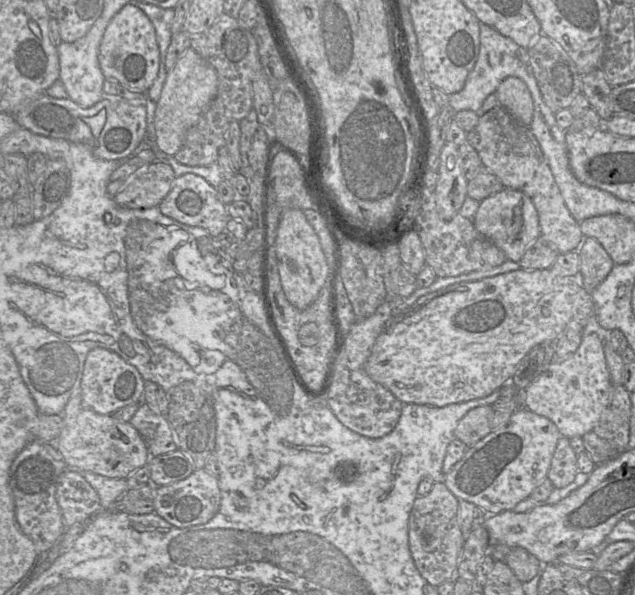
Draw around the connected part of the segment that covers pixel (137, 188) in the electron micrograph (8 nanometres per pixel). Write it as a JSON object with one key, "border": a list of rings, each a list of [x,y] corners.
{"border":[[[155,161],[135,173],[115,196],[115,202],[128,209],[158,207],[171,190],[176,176],[166,161]]]}

